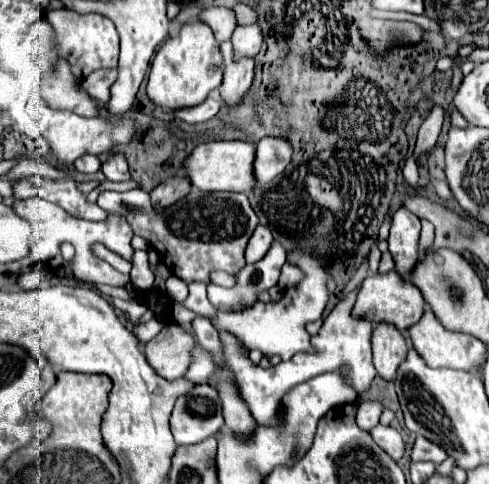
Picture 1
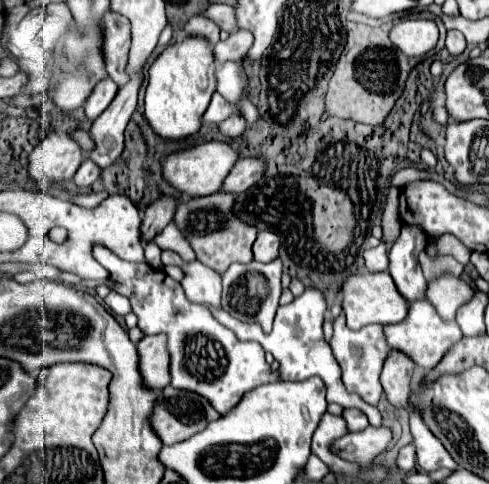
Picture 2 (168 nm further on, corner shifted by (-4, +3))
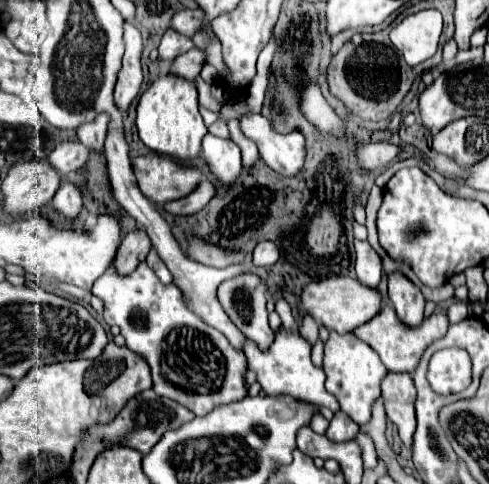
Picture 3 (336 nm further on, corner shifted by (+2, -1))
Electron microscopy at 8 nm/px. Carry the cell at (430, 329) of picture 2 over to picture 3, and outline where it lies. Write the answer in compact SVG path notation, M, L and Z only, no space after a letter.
M383 304L377 316L373 316L369 322L355 328L351 334L355 334L365 344L369 344L379 354L381 362L385 364L385 368L389 372L413 372L417 368L417 364L419 364L421 354L429 346L429 342L445 336L447 326L449 326L447 316L443 312L437 312L437 314L431 314L429 318L425 318L421 322L421 326L405 328L405 324L401 324L401 320L397 320L397 314L393 312L393 306Z

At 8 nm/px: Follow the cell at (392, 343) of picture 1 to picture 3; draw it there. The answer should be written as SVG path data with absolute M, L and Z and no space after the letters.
M389 372L381 384L381 396L385 400L387 418L395 422L403 444L411 450L415 424L417 424L415 420L417 392L411 376L405 372Z

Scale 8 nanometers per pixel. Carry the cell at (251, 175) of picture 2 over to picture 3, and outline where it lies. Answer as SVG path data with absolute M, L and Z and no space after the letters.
M201 180L201 184L187 196L179 198L179 200L173 200L173 202L167 202L165 204L165 210L169 214L175 214L175 216L189 216L189 214L195 214L199 212L215 194L215 186L213 182L207 182L207 180Z

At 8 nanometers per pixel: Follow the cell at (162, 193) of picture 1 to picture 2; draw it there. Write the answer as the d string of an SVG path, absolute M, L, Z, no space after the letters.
M161 196L155 202L151 202L145 210L143 224L141 224L143 240L153 240L173 220L175 208L177 208L175 196Z

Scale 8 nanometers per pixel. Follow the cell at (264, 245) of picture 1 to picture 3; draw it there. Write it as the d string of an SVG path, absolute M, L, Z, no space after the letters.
M261 242L257 244L253 252L253 264L255 266L271 266L279 260L279 248L273 242Z

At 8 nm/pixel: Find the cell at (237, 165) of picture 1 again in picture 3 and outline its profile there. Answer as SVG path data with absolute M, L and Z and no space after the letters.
M137 156L131 160L135 182L153 204L165 204L187 196L201 180L197 168L173 162L169 156Z

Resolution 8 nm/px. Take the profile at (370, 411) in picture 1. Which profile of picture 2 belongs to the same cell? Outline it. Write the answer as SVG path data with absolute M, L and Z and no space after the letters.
M355 408L345 410L345 412L343 412L343 418L347 420L349 432L359 432L359 430L363 430L363 428L367 428L367 426L369 426L367 416L365 416L361 410L355 410Z

